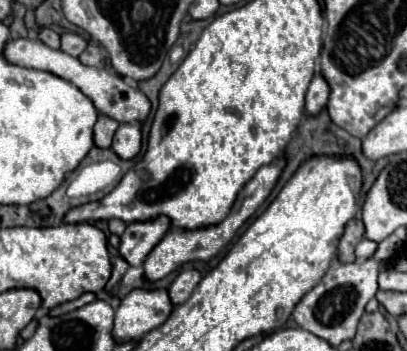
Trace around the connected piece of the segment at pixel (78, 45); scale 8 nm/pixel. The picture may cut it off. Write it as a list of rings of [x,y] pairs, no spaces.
[[[62,33],[60,49],[72,57],[78,57],[86,49],[86,41],[76,33]]]

